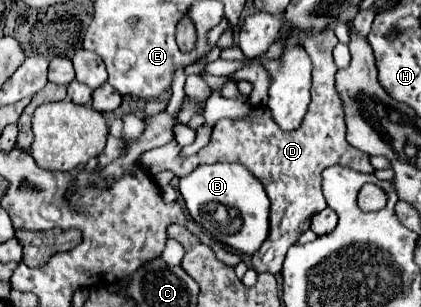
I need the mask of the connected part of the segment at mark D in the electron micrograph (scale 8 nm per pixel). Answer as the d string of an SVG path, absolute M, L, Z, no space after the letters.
M332 29L312 33L304 39L304 47L312 59L312 103L304 121L294 131L282 131L274 122L270 110L262 111L260 105L254 105L250 113L242 119L220 119L212 127L210 143L200 149L196 155L180 159L180 147L176 139L170 143L150 149L144 155L144 171L156 175L160 171L174 171L176 177L184 177L192 173L198 165L204 163L242 163L246 169L254 173L254 177L264 185L270 197L270 235L264 245L252 255L252 269L258 273L280 273L284 255L290 245L298 241L298 237L310 229L312 215L320 213L326 207L322 195L322 171L332 165L350 167L360 173L374 173L370 165L370 157L356 147L350 147L346 141L346 125L344 111L334 89L334 75L338 71L332 49L338 39Z

